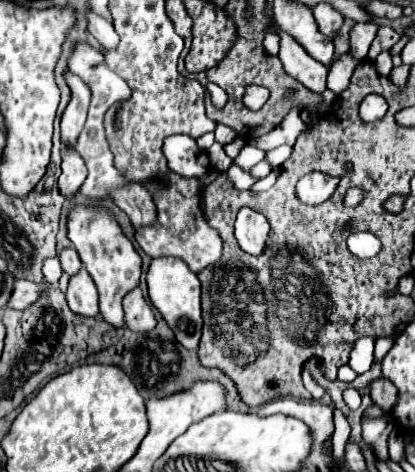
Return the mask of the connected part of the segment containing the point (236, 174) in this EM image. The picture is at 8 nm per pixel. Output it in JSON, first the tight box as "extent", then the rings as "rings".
{"extent":[227,164,260,189],"rings":[[[232,164],[227,171],[228,177],[234,181],[234,185],[238,187],[238,189],[248,189],[248,187],[252,187],[254,183],[258,183],[260,179],[258,177],[254,177],[250,171],[244,171],[242,167],[238,167],[238,165]]]}

